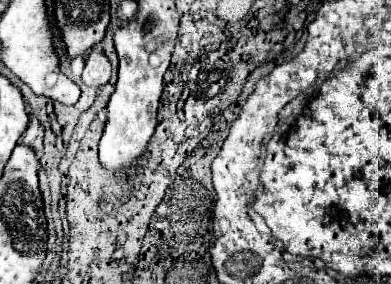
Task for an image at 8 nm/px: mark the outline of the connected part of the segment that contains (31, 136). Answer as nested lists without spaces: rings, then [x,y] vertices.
[[[31,118],[31,124],[29,124],[27,132],[23,134],[21,142],[27,142],[27,146],[31,146],[37,154],[41,154],[41,150],[43,150],[43,128],[35,118]]]

